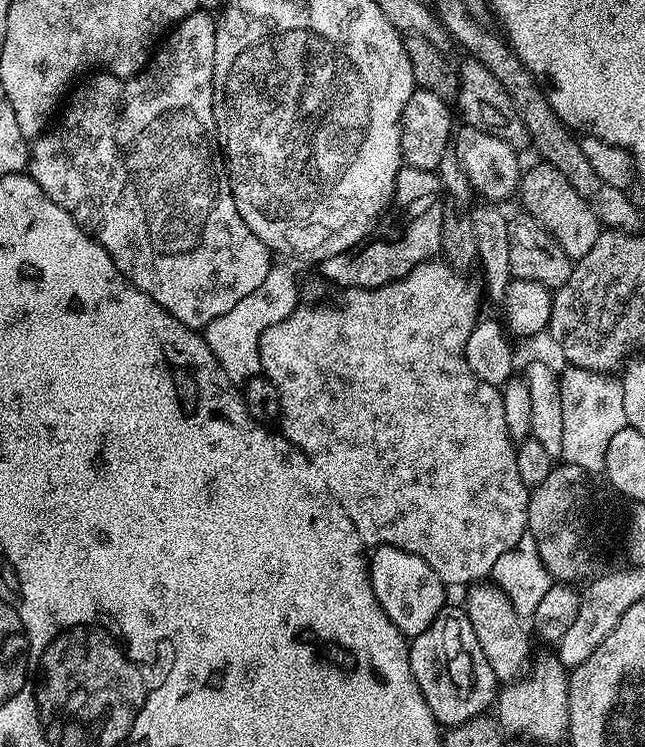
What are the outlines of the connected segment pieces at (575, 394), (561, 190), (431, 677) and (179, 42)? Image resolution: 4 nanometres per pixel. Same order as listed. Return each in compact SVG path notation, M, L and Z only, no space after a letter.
M567 365L561 371L559 394L562 397L562 458L585 472L599 473L605 466L606 449L614 435L627 427L622 382L609 373L592 372Z
M536 162L529 172L527 169L520 178L519 196L524 203L523 211L534 217L550 233L554 242L558 242L558 246L566 250L572 261L581 260L592 249L594 242L598 242L602 231L599 218L594 214L594 210L590 210L590 206L586 206L578 190L570 186L566 174L562 174L562 170L558 170L553 164Z
M445 607L422 634L411 641L408 657L414 678L434 714L437 724L455 726L485 715L498 695L498 681L463 607Z
M197 10L191 12L185 20L180 21L163 37L162 43L151 53L148 63L144 65L144 71L125 78L114 76L107 70L100 70L84 78L89 78L89 80L81 79L71 89L70 95L59 113L60 121L58 121L58 116L51 127L31 141L26 169L27 175L31 176L34 182L38 182L38 186L42 186L46 198L50 198L55 204L62 206L62 210L69 212L79 222L81 228L108 251L116 269L138 291L145 292L147 296L154 298L154 302L158 302L158 306L162 306L170 315L178 318L178 322L197 330L205 329L219 315L226 314L236 302L241 301L248 294L254 293L254 290L265 281L267 272L274 265L273 253L258 238L258 234L254 234L254 230L250 230L250 226L246 226L246 222L242 222L242 218L238 214L238 206L232 197L232 187L228 184L226 161L216 134L216 119L212 105L215 41L216 20L214 16L203 10Z

